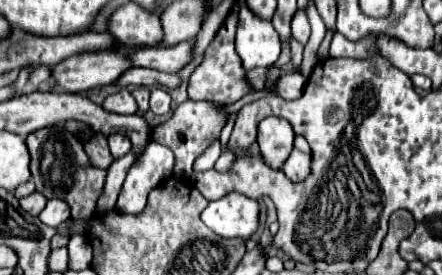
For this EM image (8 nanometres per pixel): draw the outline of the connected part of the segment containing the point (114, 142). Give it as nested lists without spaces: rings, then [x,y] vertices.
[[[114,133],[114,135],[108,135],[108,145],[110,145],[110,151],[112,155],[118,159],[118,157],[124,157],[128,151],[130,151],[130,139],[126,135],[120,135],[120,133]]]

